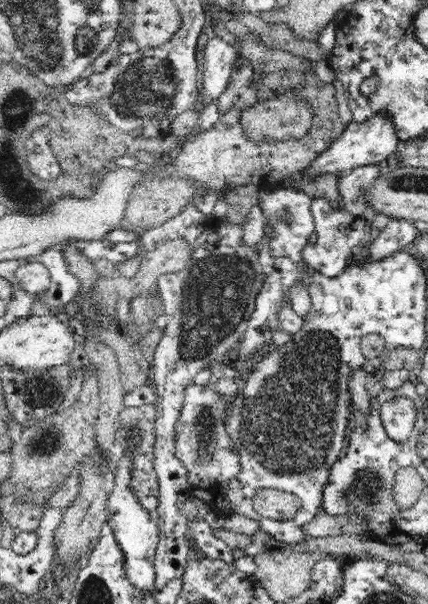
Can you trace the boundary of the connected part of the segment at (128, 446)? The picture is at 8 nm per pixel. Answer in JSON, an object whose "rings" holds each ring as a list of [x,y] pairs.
{"rings":[[[155,403],[144,404],[140,407],[124,406],[119,411],[119,429],[115,435],[115,443],[123,447],[123,453],[129,460],[130,479],[127,490],[135,496],[137,504],[145,508],[153,520],[158,518],[158,480],[151,463],[155,416]]]}

